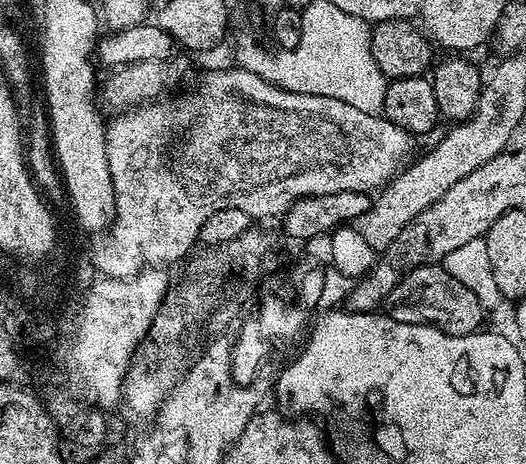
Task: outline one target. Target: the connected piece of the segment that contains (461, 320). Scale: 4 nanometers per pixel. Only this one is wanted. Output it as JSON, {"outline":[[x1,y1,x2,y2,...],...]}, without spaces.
{"outline":[[428,263,422,267,411,269,391,289,385,298,384,310,395,321,404,323,428,323,430,327,437,327,447,335,467,335,482,326,481,318,487,315,479,297,462,285,443,265]]}

